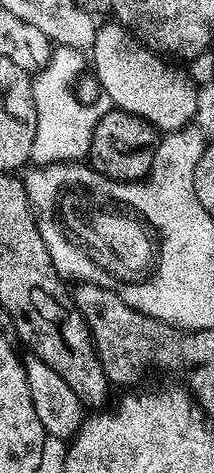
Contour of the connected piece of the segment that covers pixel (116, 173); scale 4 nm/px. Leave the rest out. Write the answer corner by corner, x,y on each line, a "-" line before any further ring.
116,107
110,110
110,113
109,110
102,112
97,118
96,127
91,131
87,154
88,164
93,166
94,174
110,182
140,181
151,171
151,163
155,159
159,140
158,130
127,111

